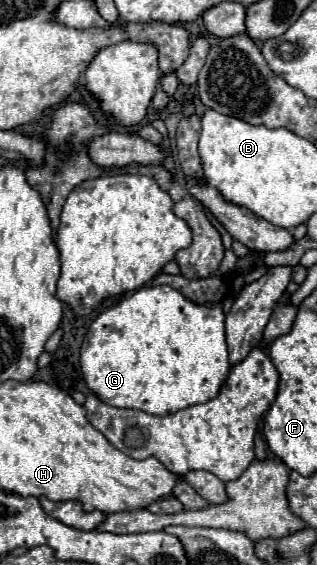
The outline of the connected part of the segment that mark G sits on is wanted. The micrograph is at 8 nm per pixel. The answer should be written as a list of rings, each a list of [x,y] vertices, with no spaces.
[[[146,286],[130,296],[126,294],[90,324],[80,350],[80,366],[87,387],[108,406],[164,416],[186,406],[204,404],[218,396],[230,374],[222,304],[196,304],[170,286]]]

